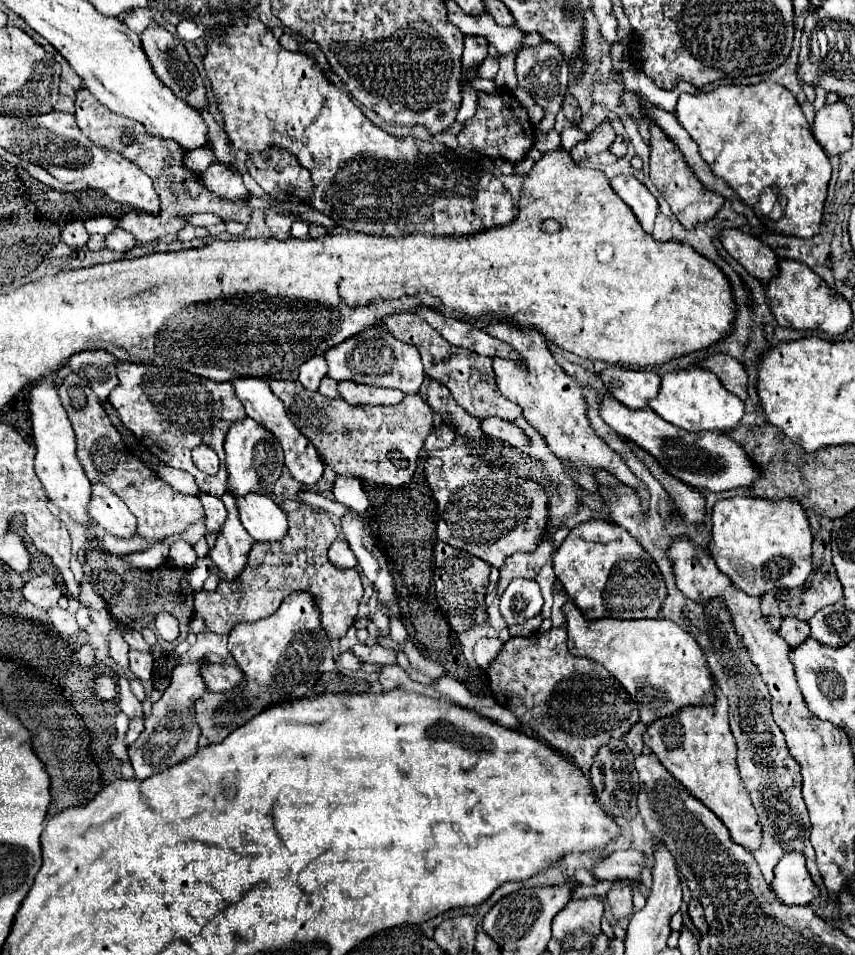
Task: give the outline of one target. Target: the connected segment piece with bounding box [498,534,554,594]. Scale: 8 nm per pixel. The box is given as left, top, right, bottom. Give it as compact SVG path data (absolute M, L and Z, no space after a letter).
M548 534L544 536L544 540L540 540L540 544L536 546L536 552L516 552L512 554L504 566L500 568L500 582L498 582L498 594L502 594L506 590L506 586L514 580L514 578L536 578L536 574L540 572L540 568L550 562L550 556L554 552L554 546L548 540Z

